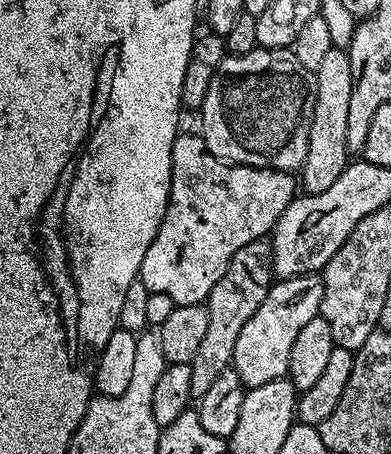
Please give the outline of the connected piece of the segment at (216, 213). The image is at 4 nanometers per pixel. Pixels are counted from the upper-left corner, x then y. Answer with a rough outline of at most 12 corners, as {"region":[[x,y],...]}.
{"region":[[177,134],[162,217],[138,276],[204,303],[230,257],[298,195],[273,167]]}

